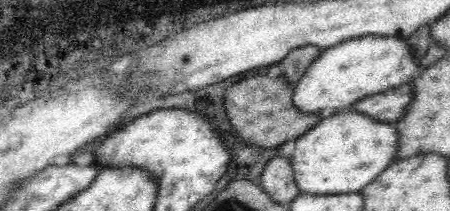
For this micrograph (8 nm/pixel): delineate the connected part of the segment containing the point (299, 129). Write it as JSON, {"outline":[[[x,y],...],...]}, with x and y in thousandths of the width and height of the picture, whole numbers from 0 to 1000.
{"outline":[[[593,351],[567,355],[536,379],[500,436],[500,521],[509,578],[522,607],[522,645],[549,673],[553,692],[607,701],[629,687],[629,673],[673,645],[696,607],[713,559],[713,531],[680,540],[649,493],[656,389],[633,379],[627,355],[613,365]]]}

